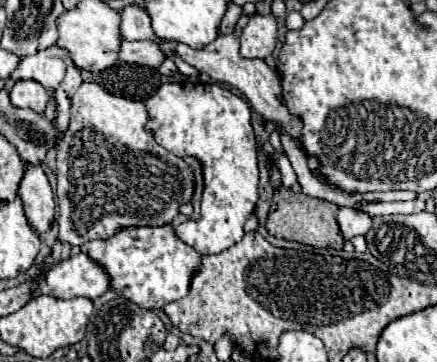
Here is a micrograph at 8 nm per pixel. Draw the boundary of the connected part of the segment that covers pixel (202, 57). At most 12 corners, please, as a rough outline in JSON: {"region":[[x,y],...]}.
{"region":[[240,24],[202,50],[158,40],[216,82],[238,88],[266,120],[298,138],[300,120],[280,102],[264,60],[240,56]]}

